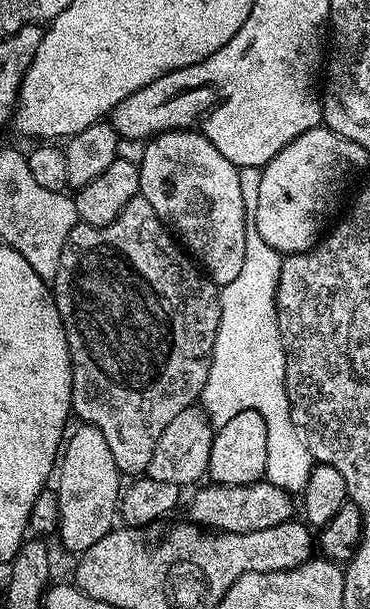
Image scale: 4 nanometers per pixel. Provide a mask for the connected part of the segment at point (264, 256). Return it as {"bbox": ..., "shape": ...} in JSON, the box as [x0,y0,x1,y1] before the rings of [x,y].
{"bbox":[200,226,290,425],"shape":[[[252,226],[246,229],[244,242],[244,266],[240,274],[232,282],[221,289],[222,313],[220,326],[216,330],[216,342],[210,355],[208,382],[204,382],[204,390],[200,397],[201,407],[210,418],[211,425],[223,424],[226,417],[240,414],[244,410],[256,410],[256,414],[268,412],[272,408],[290,406],[286,393],[286,351],[282,345],[282,335],[278,325],[278,275],[284,259],[283,253],[278,252]]]}

